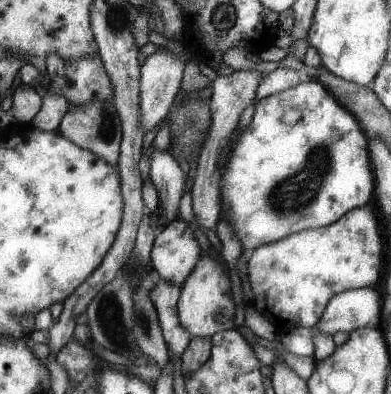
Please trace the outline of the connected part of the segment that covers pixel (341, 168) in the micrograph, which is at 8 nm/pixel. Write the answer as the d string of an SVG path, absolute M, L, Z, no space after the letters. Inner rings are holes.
M312 77L256 100L251 121L232 146L229 162L219 180L220 208L242 252L247 255L254 248L292 233L327 226L348 210L367 204L373 194L375 173L371 172L372 162L365 152L367 140L359 132L359 122ZM287 110L300 112L300 118L293 125L283 122L282 116Z

